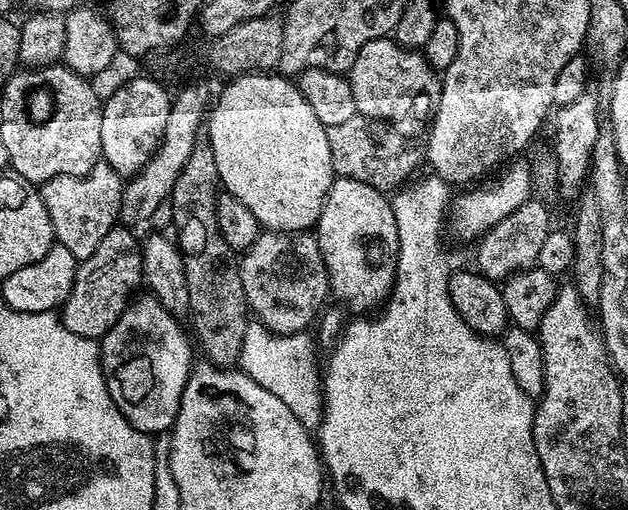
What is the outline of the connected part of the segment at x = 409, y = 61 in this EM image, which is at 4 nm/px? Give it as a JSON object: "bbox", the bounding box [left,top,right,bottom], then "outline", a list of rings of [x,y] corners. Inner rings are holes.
{"bbox":[346,37,438,123],"outline":[[[388,37],[368,41],[346,76],[350,91],[354,91],[357,114],[385,123],[399,122],[399,117],[406,116],[427,89],[435,90],[438,85],[437,70],[428,64],[423,52],[405,49]]]}

